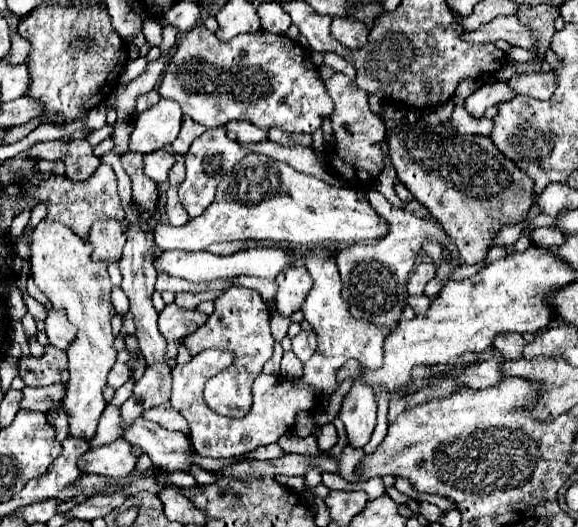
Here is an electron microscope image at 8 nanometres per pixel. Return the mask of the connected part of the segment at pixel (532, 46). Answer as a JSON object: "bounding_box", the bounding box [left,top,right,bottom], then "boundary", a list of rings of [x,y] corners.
{"bounding_box":[463,16,537,50],"boundary":[[[497,16],[495,20],[479,26],[477,30],[465,32],[463,40],[475,42],[475,44],[505,40],[511,46],[521,46],[521,48],[527,48],[527,50],[537,50],[537,44],[535,44],[531,32],[527,32],[527,28],[523,28],[519,24],[517,16]]]}

